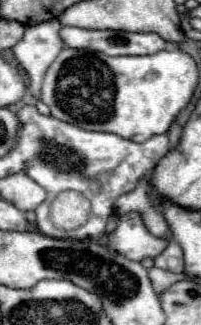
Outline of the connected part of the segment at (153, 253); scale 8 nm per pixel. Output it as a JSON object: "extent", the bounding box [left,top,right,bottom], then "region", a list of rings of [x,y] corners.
{"extent":[109,212,169,262],"region":[[[139,212],[121,214],[117,228],[109,234],[109,246],[135,262],[145,258],[155,260],[167,248],[167,244],[169,242],[165,238],[157,238],[147,230]]]}

